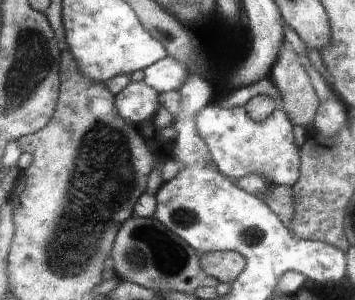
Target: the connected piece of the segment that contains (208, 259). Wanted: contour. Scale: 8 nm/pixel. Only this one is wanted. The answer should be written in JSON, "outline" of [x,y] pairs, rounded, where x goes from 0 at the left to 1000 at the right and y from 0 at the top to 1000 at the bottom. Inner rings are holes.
{"outline":[[[600,837],[561,850],[566,893],[617,943],[662,947],[687,907],[693,863],[668,837]]]}

